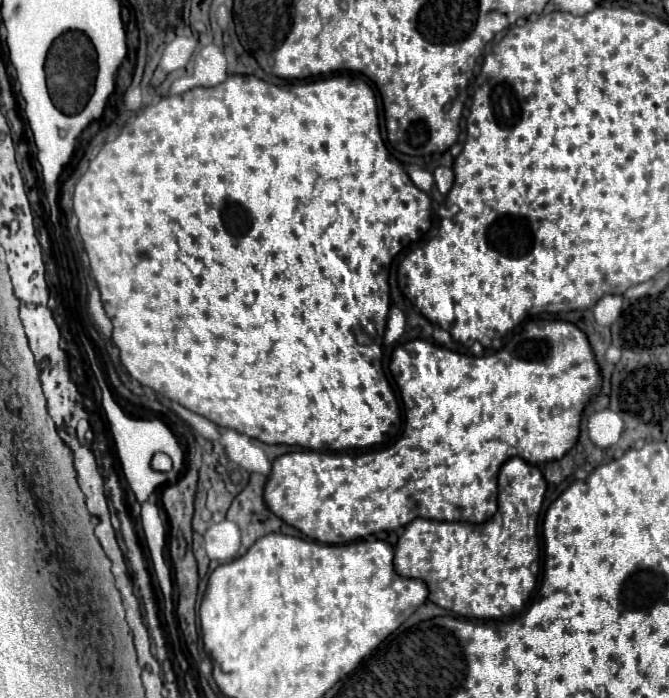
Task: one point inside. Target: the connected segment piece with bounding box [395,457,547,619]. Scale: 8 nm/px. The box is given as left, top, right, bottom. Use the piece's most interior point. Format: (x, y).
(487, 571)

